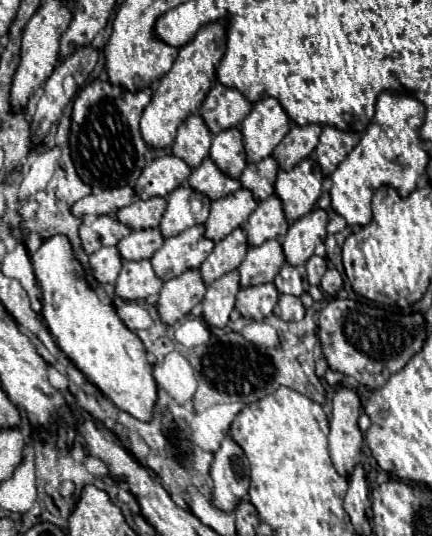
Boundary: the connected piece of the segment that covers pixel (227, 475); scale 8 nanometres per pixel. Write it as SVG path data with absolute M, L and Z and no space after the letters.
M227 435L215 453L209 471L213 479L213 503L231 513L249 491L249 461L243 449Z

